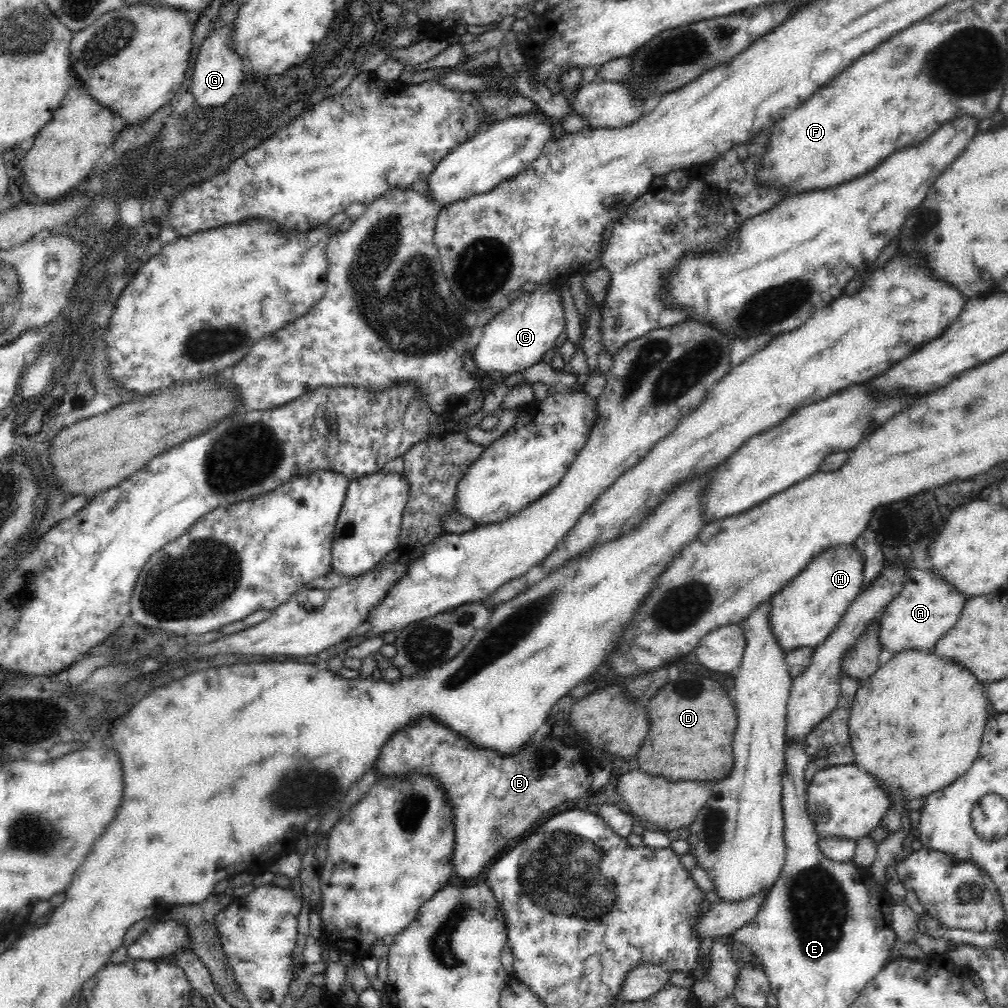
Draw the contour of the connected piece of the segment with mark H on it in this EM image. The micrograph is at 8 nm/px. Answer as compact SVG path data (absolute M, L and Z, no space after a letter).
M855 542L820 550L795 578L771 597L769 624L781 650L790 653L800 647L815 648L822 644L862 590L863 576L864 550Z

